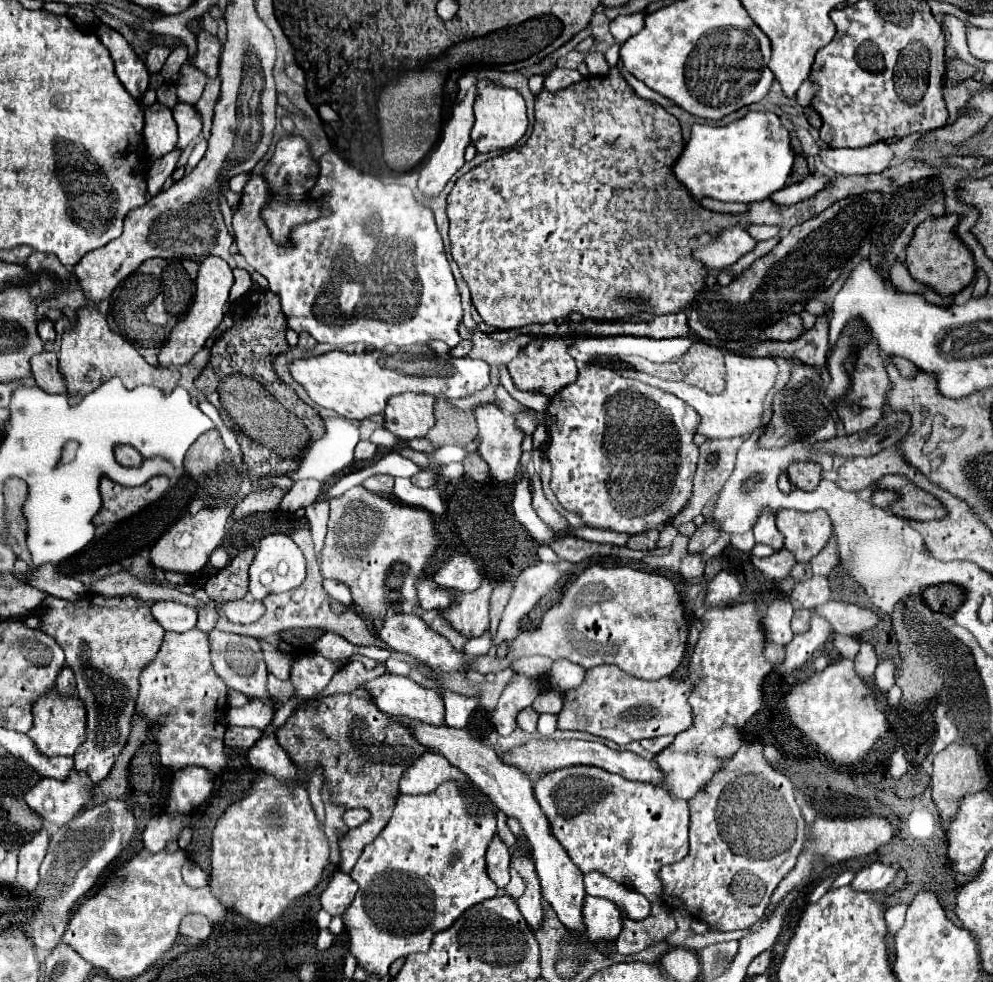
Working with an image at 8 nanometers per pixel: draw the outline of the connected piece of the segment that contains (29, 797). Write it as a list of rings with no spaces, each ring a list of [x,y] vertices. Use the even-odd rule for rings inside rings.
[[[72,770],[72,774],[62,782],[54,778],[42,778],[32,790],[24,794],[24,800],[42,818],[56,826],[64,826],[90,802],[90,796],[90,778]]]

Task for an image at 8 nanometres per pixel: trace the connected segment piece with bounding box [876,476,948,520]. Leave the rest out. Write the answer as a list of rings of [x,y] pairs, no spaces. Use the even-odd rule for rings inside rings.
[[[886,476],[878,482],[876,488],[898,490],[902,494],[902,498],[898,502],[894,502],[894,506],[890,506],[890,512],[894,512],[900,518],[940,520],[948,514],[944,504],[938,498],[934,498],[926,490],[914,486],[914,482],[910,482],[910,478],[906,478],[906,476]]]

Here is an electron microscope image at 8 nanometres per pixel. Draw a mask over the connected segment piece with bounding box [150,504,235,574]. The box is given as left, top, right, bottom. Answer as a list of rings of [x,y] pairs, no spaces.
[[[226,504],[218,508],[204,508],[198,514],[184,516],[178,520],[152,548],[150,558],[156,568],[162,570],[172,570],[172,572],[182,572],[182,574],[196,574],[198,570],[204,568],[208,562],[210,554],[220,546],[224,538],[224,528],[230,520],[232,508],[235,505]]]

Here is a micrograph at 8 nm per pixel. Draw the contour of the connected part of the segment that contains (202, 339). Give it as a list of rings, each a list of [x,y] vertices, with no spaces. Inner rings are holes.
[[[208,256],[202,266],[200,266],[200,272],[198,272],[198,288],[196,288],[196,296],[194,296],[194,302],[192,302],[192,308],[190,312],[178,322],[178,326],[174,326],[170,338],[166,340],[166,344],[160,348],[160,366],[182,366],[182,364],[188,364],[194,354],[206,344],[206,340],[210,338],[210,334],[218,328],[218,324],[222,322],[224,318],[224,308],[228,304],[228,294],[230,294],[230,288],[234,284],[234,278],[232,278],[232,270],[230,266],[226,264],[226,260],[222,258],[216,258],[216,256]]]

